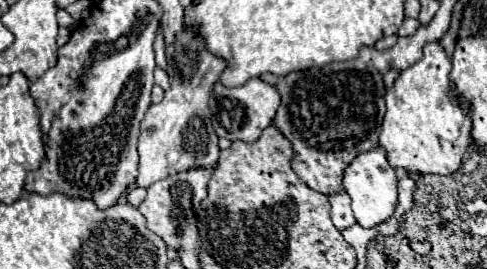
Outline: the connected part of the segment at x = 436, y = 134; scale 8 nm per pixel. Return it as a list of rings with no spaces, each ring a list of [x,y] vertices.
[[[427,43],[423,57],[401,71],[395,85],[387,91],[387,113],[381,125],[379,147],[385,149],[393,169],[401,167],[407,173],[439,173],[451,175],[461,167],[461,157],[471,145],[469,107],[457,101],[449,81],[451,59],[439,43]]]

